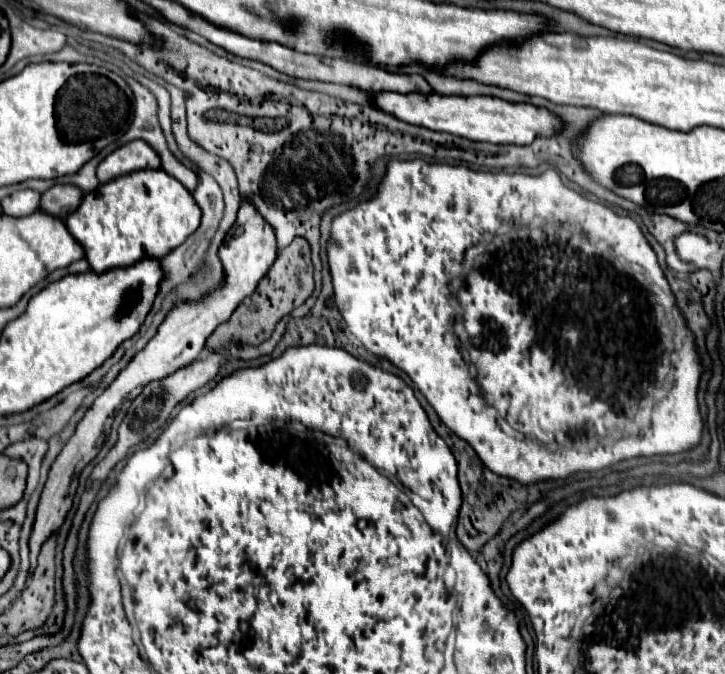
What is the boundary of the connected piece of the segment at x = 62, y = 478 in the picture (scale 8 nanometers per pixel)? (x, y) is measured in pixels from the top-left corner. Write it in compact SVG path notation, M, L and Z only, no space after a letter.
M244 200L240 204L238 218L236 218L234 226L228 230L218 254L224 264L226 284L222 288L210 292L208 296L204 296L200 302L186 302L186 304L180 304L170 310L166 320L160 324L156 336L132 358L132 362L118 374L118 378L94 400L94 404L88 408L86 416L80 420L74 436L66 442L60 456L56 458L56 462L48 474L48 482L42 490L40 508L36 512L36 524L32 530L32 540L30 540L32 570L36 568L36 556L40 552L40 546L52 532L56 532L62 526L68 510L72 508L72 500L74 500L74 494L78 488L78 476L84 470L84 466L98 456L102 444L106 442L106 438L110 434L110 426L112 426L114 416L120 410L120 406L128 398L136 398L142 392L142 388L146 384L150 384L152 380L162 380L162 378L174 374L176 370L180 370L182 366L188 366L190 362L198 360L198 356L206 344L206 338L212 334L212 330L218 324L222 324L224 320L228 320L228 316L232 316L232 312L236 310L236 304L246 300L256 290L256 282L260 282L260 276L264 276L264 272L268 272L268 268L272 266L272 260L276 260L278 246L276 246L274 228L260 216L260 212L256 210L256 206L250 200Z

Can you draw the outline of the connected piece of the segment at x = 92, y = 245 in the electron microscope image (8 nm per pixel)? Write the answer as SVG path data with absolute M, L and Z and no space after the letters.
M148 168L118 176L88 192L82 204L66 216L66 226L82 244L90 268L94 272L106 272L110 268L130 266L146 256L164 258L198 228L200 216L200 206L184 184L162 168Z

